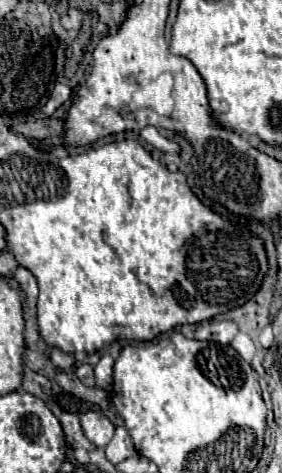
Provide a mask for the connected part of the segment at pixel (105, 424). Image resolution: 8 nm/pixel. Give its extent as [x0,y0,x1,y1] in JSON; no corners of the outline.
[81,411,113,447]

